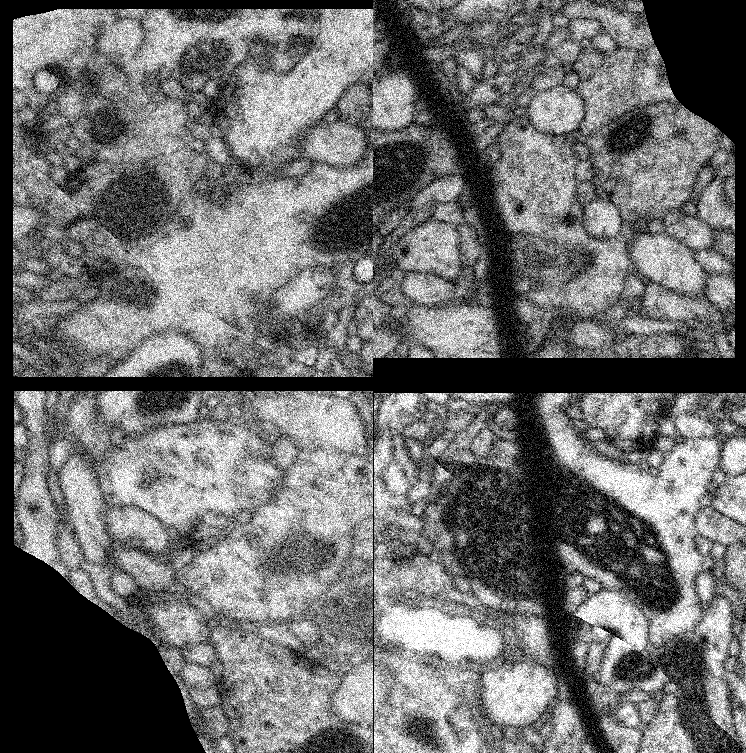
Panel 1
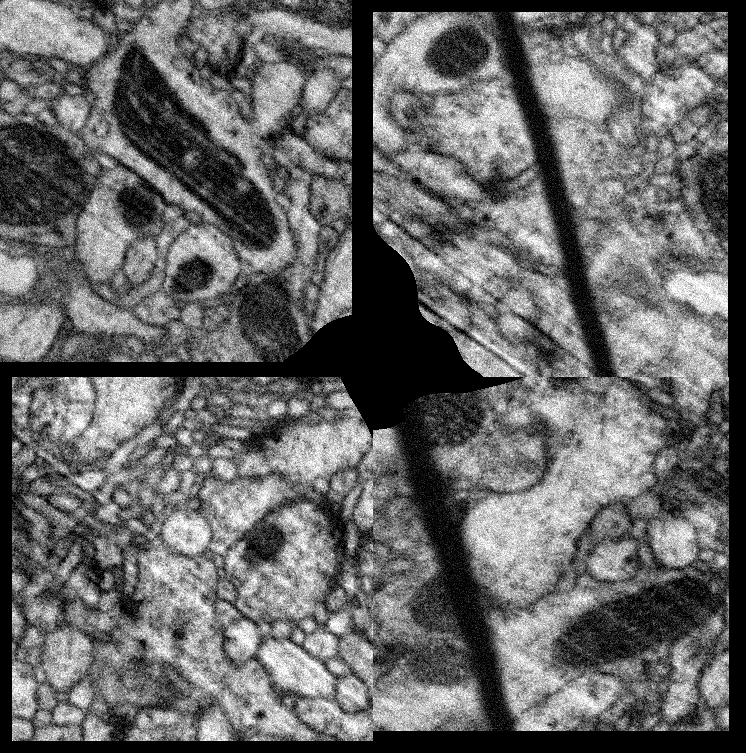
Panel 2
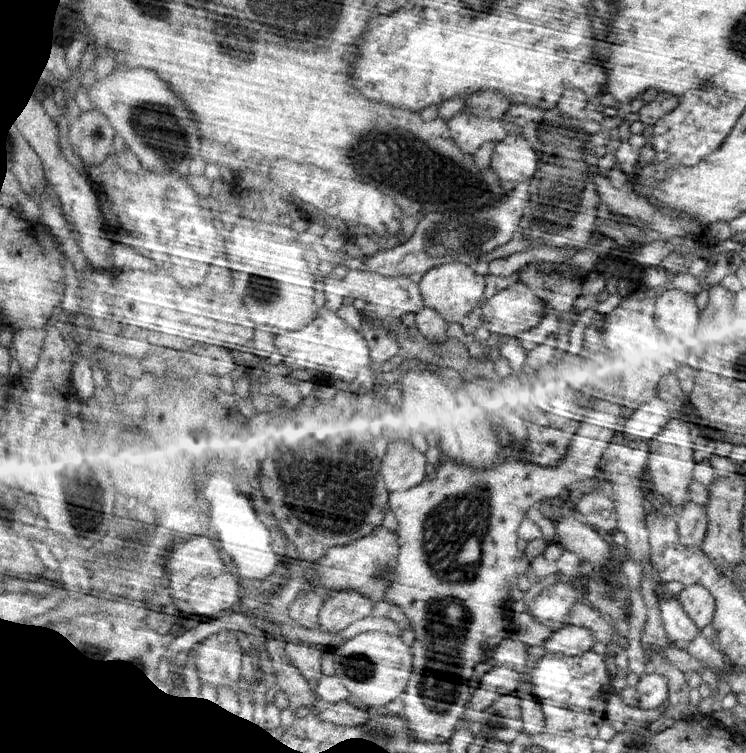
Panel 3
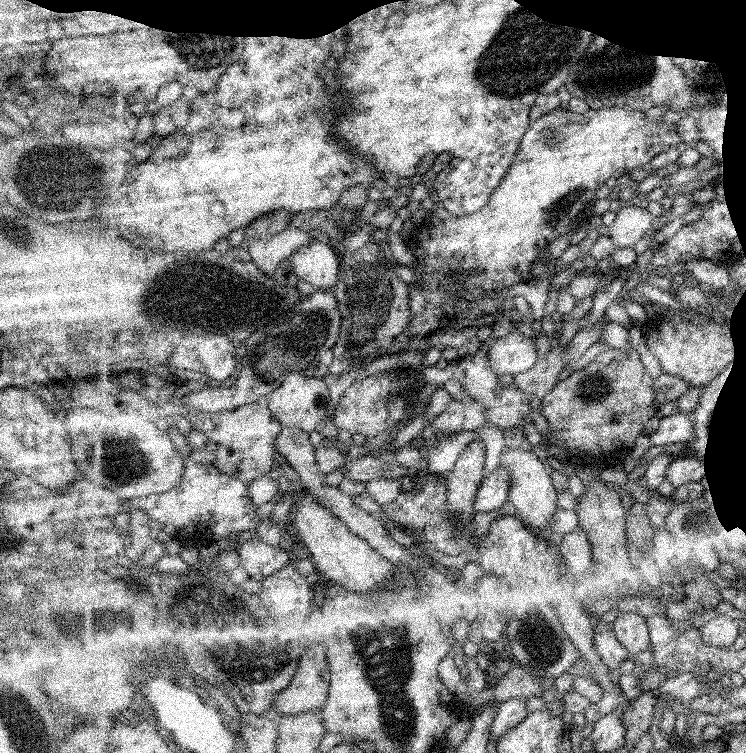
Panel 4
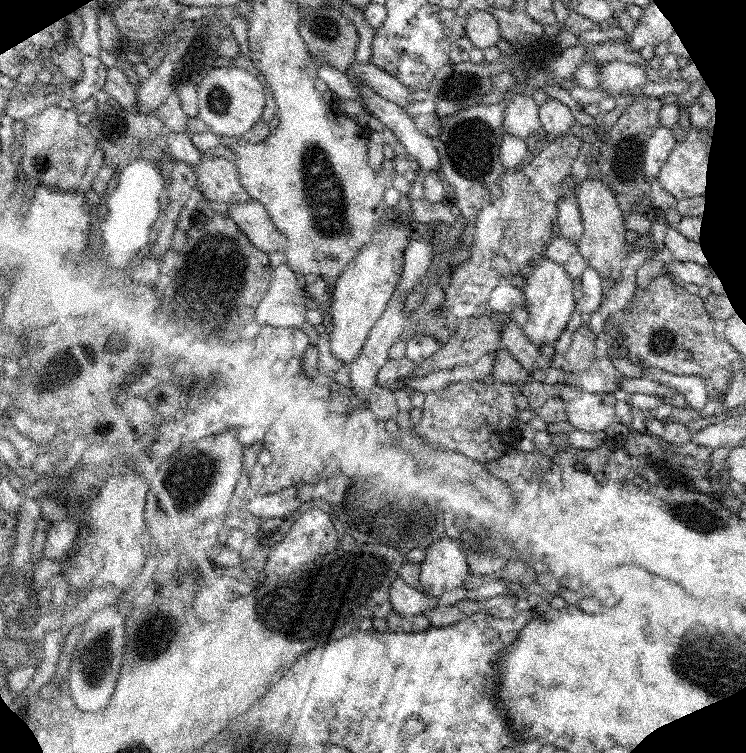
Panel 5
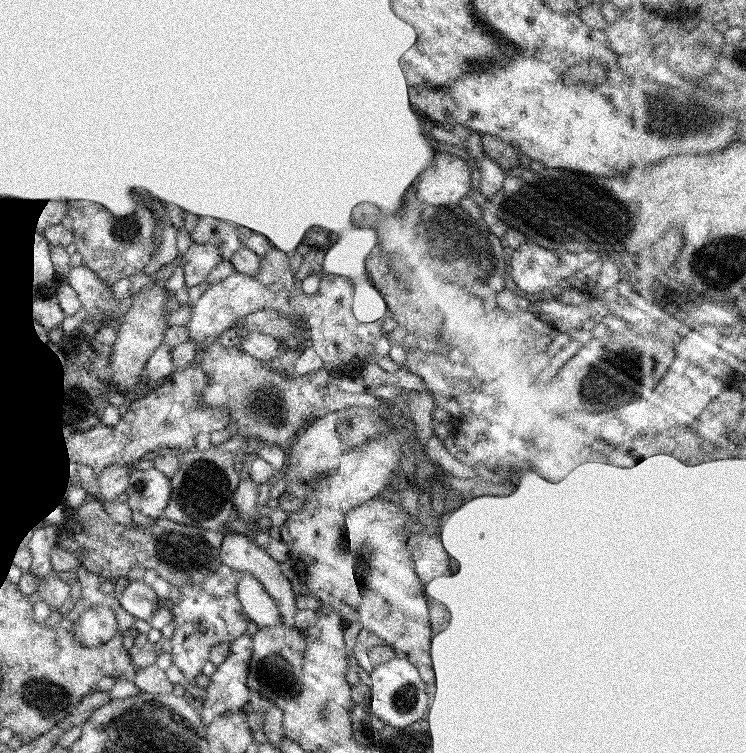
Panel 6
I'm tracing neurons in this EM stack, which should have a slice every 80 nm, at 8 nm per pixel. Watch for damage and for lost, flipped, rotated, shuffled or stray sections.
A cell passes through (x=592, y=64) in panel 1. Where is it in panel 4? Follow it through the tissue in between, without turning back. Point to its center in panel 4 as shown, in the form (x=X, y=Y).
(x=542, y=380)

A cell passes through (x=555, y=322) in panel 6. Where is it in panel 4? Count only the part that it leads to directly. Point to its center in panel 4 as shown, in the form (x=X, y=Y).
(x=293, y=346)

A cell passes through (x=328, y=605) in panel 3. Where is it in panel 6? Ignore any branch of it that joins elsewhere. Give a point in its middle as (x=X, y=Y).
(x=444, y=619)

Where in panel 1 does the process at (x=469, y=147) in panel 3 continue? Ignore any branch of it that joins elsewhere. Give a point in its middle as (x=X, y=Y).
(x=342, y=144)

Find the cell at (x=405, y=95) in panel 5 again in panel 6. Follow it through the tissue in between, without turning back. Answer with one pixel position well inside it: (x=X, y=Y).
(x=259, y=606)

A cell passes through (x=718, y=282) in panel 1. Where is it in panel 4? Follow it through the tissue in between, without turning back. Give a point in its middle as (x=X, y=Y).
(x=577, y=554)

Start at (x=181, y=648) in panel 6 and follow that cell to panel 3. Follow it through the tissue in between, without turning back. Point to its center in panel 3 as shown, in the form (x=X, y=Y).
(x=573, y=694)

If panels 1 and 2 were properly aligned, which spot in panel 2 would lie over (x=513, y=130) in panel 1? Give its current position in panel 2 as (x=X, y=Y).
(x=148, y=549)

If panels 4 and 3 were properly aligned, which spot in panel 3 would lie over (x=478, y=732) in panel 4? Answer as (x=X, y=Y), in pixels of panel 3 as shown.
(x=518, y=651)

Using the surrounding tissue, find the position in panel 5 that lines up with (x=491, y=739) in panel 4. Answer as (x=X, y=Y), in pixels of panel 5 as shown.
(x=384, y=83)

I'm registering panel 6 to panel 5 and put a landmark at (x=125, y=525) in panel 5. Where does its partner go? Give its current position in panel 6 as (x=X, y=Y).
(x=694, y=368)

